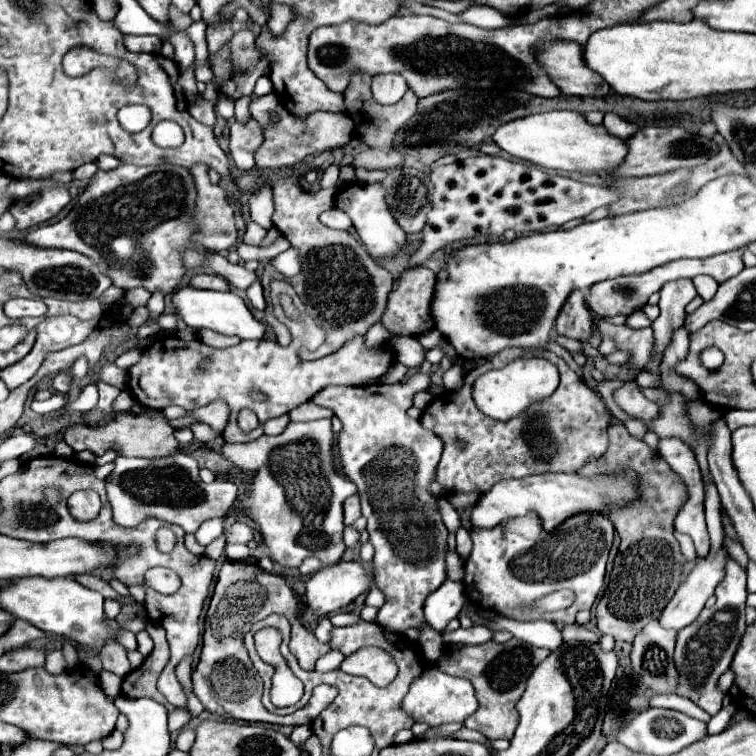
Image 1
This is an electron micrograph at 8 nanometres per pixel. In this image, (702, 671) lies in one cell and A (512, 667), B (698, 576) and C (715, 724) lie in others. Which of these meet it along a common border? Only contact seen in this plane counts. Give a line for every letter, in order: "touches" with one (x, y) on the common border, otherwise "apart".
A: apart
B: touches (723, 577)
C: touches (720, 708)

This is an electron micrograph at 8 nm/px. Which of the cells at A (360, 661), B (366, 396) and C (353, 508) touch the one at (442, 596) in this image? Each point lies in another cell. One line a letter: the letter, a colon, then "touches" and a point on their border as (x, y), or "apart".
A: apart
B: touches (423, 607)
C: apart

